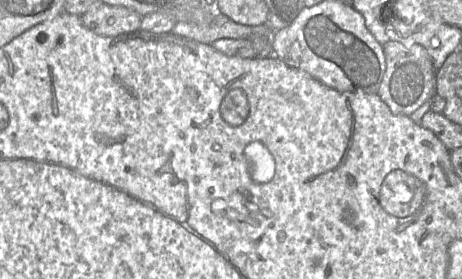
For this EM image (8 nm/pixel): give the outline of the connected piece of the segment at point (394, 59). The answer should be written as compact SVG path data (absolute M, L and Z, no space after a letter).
M389 41L383 45L386 69L377 95L395 114L410 116L434 95L436 70L427 50L421 45L405 47L399 42Z

